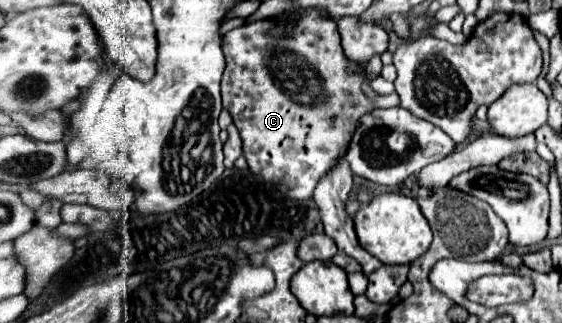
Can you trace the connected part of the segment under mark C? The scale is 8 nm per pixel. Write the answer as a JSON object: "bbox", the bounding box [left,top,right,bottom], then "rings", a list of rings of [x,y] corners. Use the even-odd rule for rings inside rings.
{"bbox":[221,16,375,198],"rings":[[[307,16],[307,20],[299,18],[291,38],[267,36],[271,26],[273,22],[269,20],[257,20],[233,28],[223,36],[227,60],[221,80],[223,108],[231,112],[233,124],[241,134],[243,156],[247,158],[251,172],[267,182],[285,186],[291,198],[311,198],[319,176],[331,168],[331,160],[335,160],[339,152],[347,152],[347,140],[351,140],[359,116],[371,112],[375,106],[361,92],[363,72],[355,76],[355,66],[347,62],[343,54],[337,24],[331,24],[331,20],[315,20],[315,16]]]}

